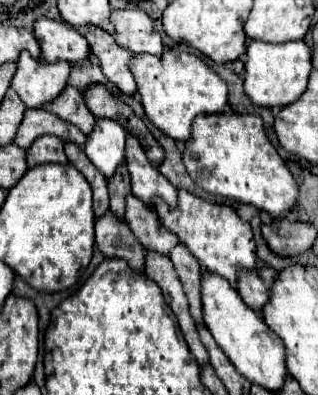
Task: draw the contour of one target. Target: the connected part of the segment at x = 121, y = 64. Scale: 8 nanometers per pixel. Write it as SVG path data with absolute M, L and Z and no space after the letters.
M89 27L87 31L87 41L91 45L91 51L99 57L101 61L101 69L103 69L103 75L121 89L121 93L125 95L133 95L137 85L135 85L135 79L133 79L133 73L129 69L129 61L131 61L131 51L119 47L115 43L115 39L99 29L99 27Z

